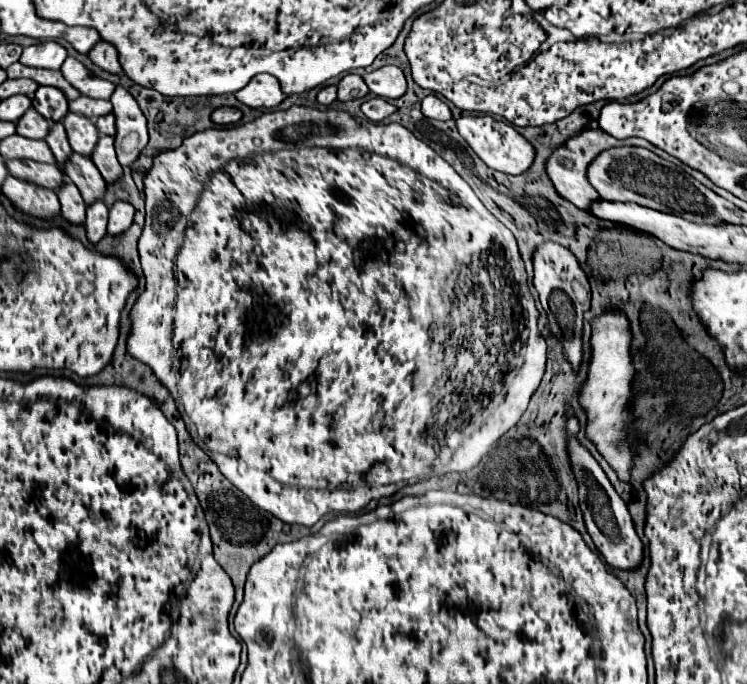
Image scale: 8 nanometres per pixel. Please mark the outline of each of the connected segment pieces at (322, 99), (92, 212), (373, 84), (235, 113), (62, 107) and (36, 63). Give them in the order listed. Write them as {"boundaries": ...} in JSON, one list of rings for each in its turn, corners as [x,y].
{"boundaries":[[[[325,86],[325,88],[317,94],[317,102],[323,104],[323,106],[331,104],[335,98],[337,98],[337,86]]],[[[95,202],[93,206],[87,208],[87,220],[85,220],[85,230],[87,230],[87,238],[91,244],[97,244],[103,236],[105,236],[105,228],[107,228],[107,206],[103,202]]],[[[383,66],[375,72],[363,74],[367,88],[379,98],[401,98],[407,90],[403,70],[397,66]]],[[[223,106],[223,108],[217,108],[217,110],[211,114],[211,120],[213,120],[213,124],[217,124],[217,126],[229,126],[229,124],[235,124],[235,122],[241,120],[241,112],[239,112],[237,108],[227,108],[227,106]]],[[[39,86],[33,98],[33,108],[49,122],[61,122],[67,114],[67,98],[61,90],[51,86]]],[[[45,42],[45,44],[33,44],[29,48],[23,48],[21,64],[31,68],[59,70],[65,58],[67,58],[67,50],[63,46],[59,46],[57,42]]]]}

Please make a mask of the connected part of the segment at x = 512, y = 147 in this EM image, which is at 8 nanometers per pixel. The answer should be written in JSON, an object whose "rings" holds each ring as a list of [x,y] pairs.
{"rings":[[[461,116],[457,120],[457,128],[471,150],[493,170],[517,176],[527,172],[527,168],[531,168],[535,160],[535,148],[531,146],[531,142],[525,140],[511,124],[495,120],[493,116]]]}

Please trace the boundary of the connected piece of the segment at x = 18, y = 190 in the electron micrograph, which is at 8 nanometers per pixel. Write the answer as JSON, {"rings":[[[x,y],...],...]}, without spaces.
{"rings":[[[7,176],[1,192],[21,214],[39,220],[53,220],[59,216],[59,200],[53,190]]]}

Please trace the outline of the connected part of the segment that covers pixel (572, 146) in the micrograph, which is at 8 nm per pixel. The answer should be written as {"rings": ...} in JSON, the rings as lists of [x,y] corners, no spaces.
{"rings":[[[583,130],[579,136],[567,140],[561,148],[557,148],[551,158],[547,160],[547,174],[551,176],[557,192],[561,198],[573,202],[577,208],[581,210],[591,210],[593,200],[601,200],[599,194],[595,194],[595,188],[591,188],[591,182],[587,180],[587,164],[591,164],[591,160],[595,160],[595,156],[599,156],[599,152],[605,152],[607,148],[615,148],[623,144],[621,140],[613,140],[609,134],[605,134],[603,130]]]}

